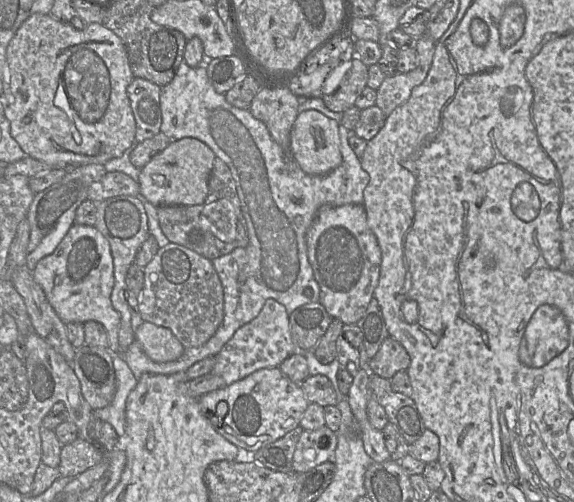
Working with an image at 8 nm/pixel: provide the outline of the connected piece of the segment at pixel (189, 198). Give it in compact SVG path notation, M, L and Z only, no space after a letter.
M196 138L172 140L140 169L140 195L156 207L201 204L208 194L208 180L215 158L212 149Z

